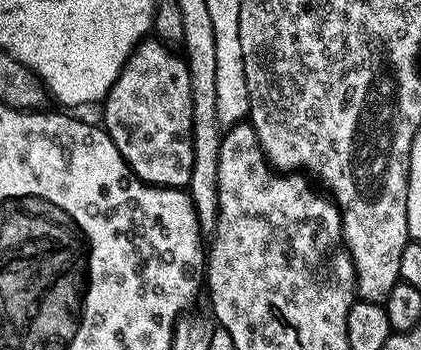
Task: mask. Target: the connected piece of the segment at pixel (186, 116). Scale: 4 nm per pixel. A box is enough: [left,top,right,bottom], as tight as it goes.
[104,39,196,190]

